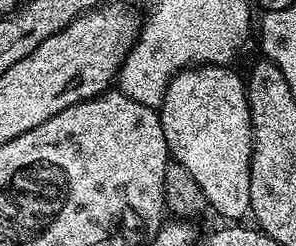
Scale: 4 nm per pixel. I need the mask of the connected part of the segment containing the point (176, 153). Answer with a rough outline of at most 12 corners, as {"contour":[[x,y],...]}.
{"contour":[[185,66],[159,113],[171,159],[225,221],[250,212],[243,75]]}

